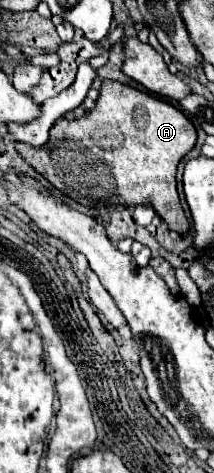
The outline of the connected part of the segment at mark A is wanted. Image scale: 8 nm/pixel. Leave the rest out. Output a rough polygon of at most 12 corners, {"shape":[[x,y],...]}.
{"shape":[[106,79],[20,157],[80,205],[152,205],[188,231],[176,167],[196,129]]}

